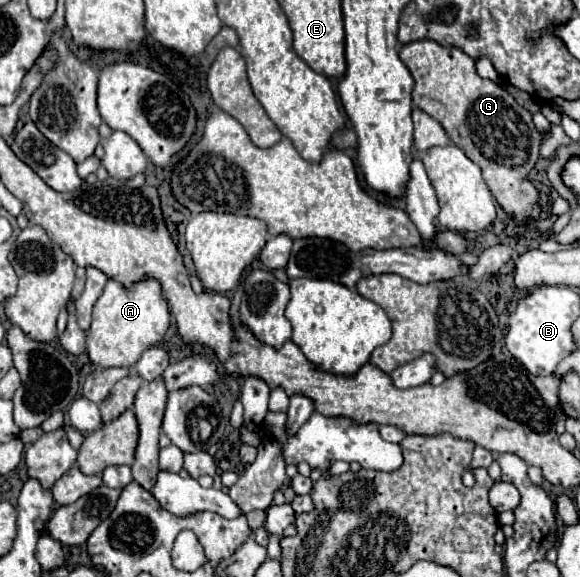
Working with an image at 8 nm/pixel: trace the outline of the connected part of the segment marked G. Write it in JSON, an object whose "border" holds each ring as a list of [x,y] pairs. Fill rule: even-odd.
{"border":[[[431,39],[413,41],[401,47],[401,61],[415,79],[413,103],[439,121],[449,139],[481,167],[483,179],[503,207],[517,223],[539,215],[539,193],[527,181],[527,173],[539,159],[543,133],[533,125],[531,113],[523,109],[497,83],[483,79],[475,71],[475,61],[457,47],[443,47]]]}

